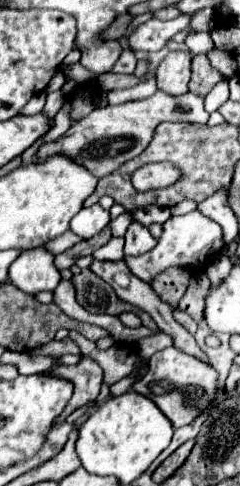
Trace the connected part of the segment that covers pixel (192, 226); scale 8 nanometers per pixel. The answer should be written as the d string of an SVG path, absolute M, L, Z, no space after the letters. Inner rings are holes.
M198 209L186 213L186 215L176 215L170 217L164 223L164 231L162 237L158 239L158 245L154 249L150 249L144 255L136 255L136 257L124 257L128 269L142 281L152 283L156 275L164 273L166 269L172 267L182 267L182 269L194 269L194 271L206 271L206 267L212 263L214 255L222 253L224 249L224 233L222 227L212 221L210 217L202 215Z

